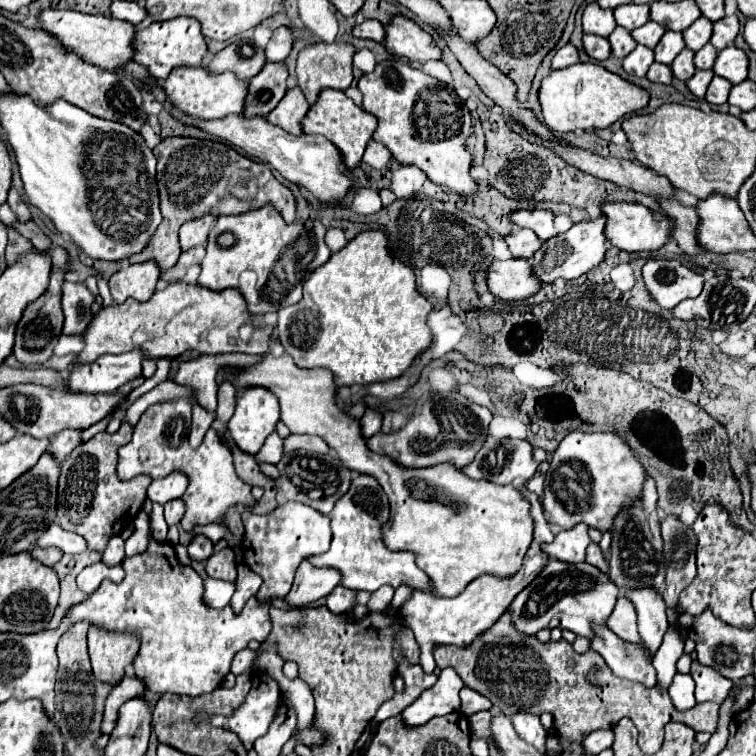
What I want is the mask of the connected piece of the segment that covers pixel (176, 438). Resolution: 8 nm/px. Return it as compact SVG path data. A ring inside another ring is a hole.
M185 398L149 406L135 424L131 442L119 448L119 464L117 464L117 474L121 480L131 480L137 474L145 474L149 478L163 478L173 470L185 472L189 476L189 488L183 494L183 502L187 504L187 518L181 520L181 526L187 532L195 524L217 522L231 506L243 504L251 508L257 504L257 500L251 494L251 486L237 476L233 466L233 456L229 448L219 440L213 428L205 434L205 440L197 450L189 450L187 442L189 420L191 420L191 404Z

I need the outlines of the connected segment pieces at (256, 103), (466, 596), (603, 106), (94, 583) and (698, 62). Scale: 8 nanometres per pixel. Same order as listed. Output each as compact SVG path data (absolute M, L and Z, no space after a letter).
M265 64L263 70L249 80L243 116L267 116L285 96L287 70L283 64Z
M523 484L519 488L519 492L523 494L523 498L529 502L531 506L531 518L535 522L535 548L529 548L525 558L523 558L523 566L519 572L515 572L515 576L509 576L507 580L499 580L499 576L484 574L475 578L469 586L455 598L439 598L431 592L413 592L411 600L407 600L401 606L401 616L405 620L407 626L411 626L419 646L421 646L421 666L425 672L433 672L435 670L435 660L433 660L433 646L435 644L455 644L455 646L467 646L473 642L473 638L481 632L485 632L491 624L495 624L493 620L497 620L508 609L513 598L527 586L531 584L531 580L543 570L543 566L547 564L547 554L541 550L541 542L551 542L553 540L553 532L549 530L549 524L543 516L543 506L539 502L539 496L531 490L527 490L527 486Z
M579 62L563 70L553 70L541 82L539 100L543 108L543 122L553 132L573 132L577 128L583 128L583 130L607 128L619 118L623 118L625 114L645 108L651 96L647 96L643 88L605 70L597 62L587 62L587 64Z
M97 562L97 564L91 564L91 566L81 570L81 574L77 576L77 586L85 594L91 594L91 592L95 592L99 588L99 584L103 580L121 582L123 576L125 576L125 572L123 572L121 566L105 566L103 562Z
M705 44L699 52L695 52L695 66L697 66L697 70L709 70L709 68L713 68L715 56L717 56L715 46L713 44Z

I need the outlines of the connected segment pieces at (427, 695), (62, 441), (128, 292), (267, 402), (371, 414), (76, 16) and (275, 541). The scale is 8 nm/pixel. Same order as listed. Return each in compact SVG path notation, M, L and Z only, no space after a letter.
M445 668L439 674L435 686L421 692L421 696L407 706L403 712L407 726L421 726L435 716L443 716L459 710L459 690L463 688L463 680L457 676L453 668Z
M73 428L73 430L63 430L63 432L59 432L59 434L55 436L55 440L51 442L51 454L53 454L57 460L63 460L75 446L83 444L81 434L83 434L83 432L75 432L75 428Z
M147 260L143 264L131 264L129 268L115 272L109 278L109 288L117 304L125 302L127 296L143 302L149 300L149 296L155 292L159 278L161 272L159 268L155 268L155 260Z
M243 388L235 394L235 412L229 420L231 438L247 454L257 454L279 422L279 402L267 388Z
M367 408L367 412L361 418L363 436L365 438L371 438L373 434L377 434L381 430L381 424L383 424L383 414L377 412L377 410L373 410L373 408Z
M43 10L37 28L57 36L67 50L75 52L85 62L91 62L109 72L115 72L115 64L123 64L123 60L133 60L135 56L135 26L127 24L125 20L81 14L75 10Z
M287 502L277 506L273 512L265 516L257 516L249 510L241 514L245 524L243 536L243 556L247 566L263 578L263 586L259 588L257 596L261 600L271 600L273 596L287 596L293 584L293 576L297 566L311 554L321 554L329 550L331 542L331 528L329 516L315 512L315 508L307 508L299 502Z

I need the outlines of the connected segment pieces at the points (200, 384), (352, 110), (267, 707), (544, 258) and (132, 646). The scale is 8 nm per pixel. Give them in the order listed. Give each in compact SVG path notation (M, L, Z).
M223 354L223 356L199 356L189 362L183 362L173 380L183 386L191 386L197 390L197 400L209 412L217 408L217 382L215 374L221 366L253 366L259 364L263 356L247 356L247 354Z
M327 88L319 94L317 104L311 106L307 116L303 118L303 132L305 134L323 134L327 140L331 140L341 150L343 160L345 160L347 168L351 168L351 170L355 170L361 164L363 152L365 152L369 140L373 138L375 128L377 128L377 118L375 116L371 116L363 108L359 108L343 92L331 90L331 88Z
M255 672L251 682L251 692L233 716L225 718L215 715L209 718L213 726L227 726L229 730L233 730L247 750L253 748L253 742L259 736L265 736L267 728L271 726L271 720L275 720L275 712L279 710L283 696L277 680L265 672Z
M597 216L593 220L583 220L579 224L573 224L567 232L547 240L529 262L533 264L533 272L541 278L543 284L551 284L555 278L573 280L597 268L605 260L605 252L607 252L605 244L607 238L603 236L603 216Z
M91 626L87 640L93 674L103 682L119 682L125 676L125 668L133 664L133 658L139 650L139 638L127 632L119 634Z

